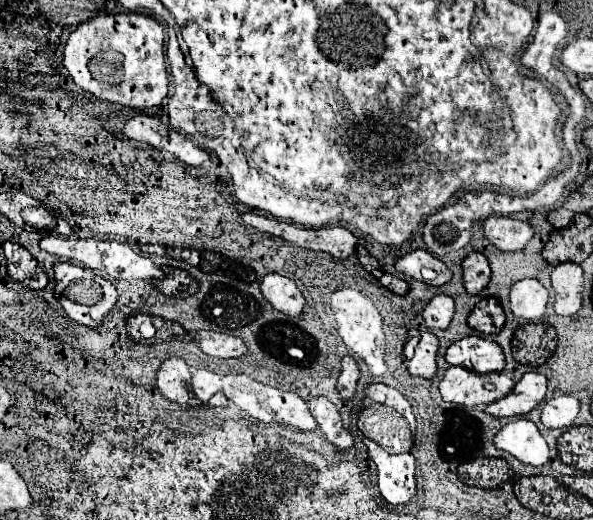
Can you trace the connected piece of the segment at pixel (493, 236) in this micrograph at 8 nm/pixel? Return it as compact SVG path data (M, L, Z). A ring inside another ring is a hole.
M487 217L481 221L483 235L501 251L519 251L533 237L533 229L511 217Z

